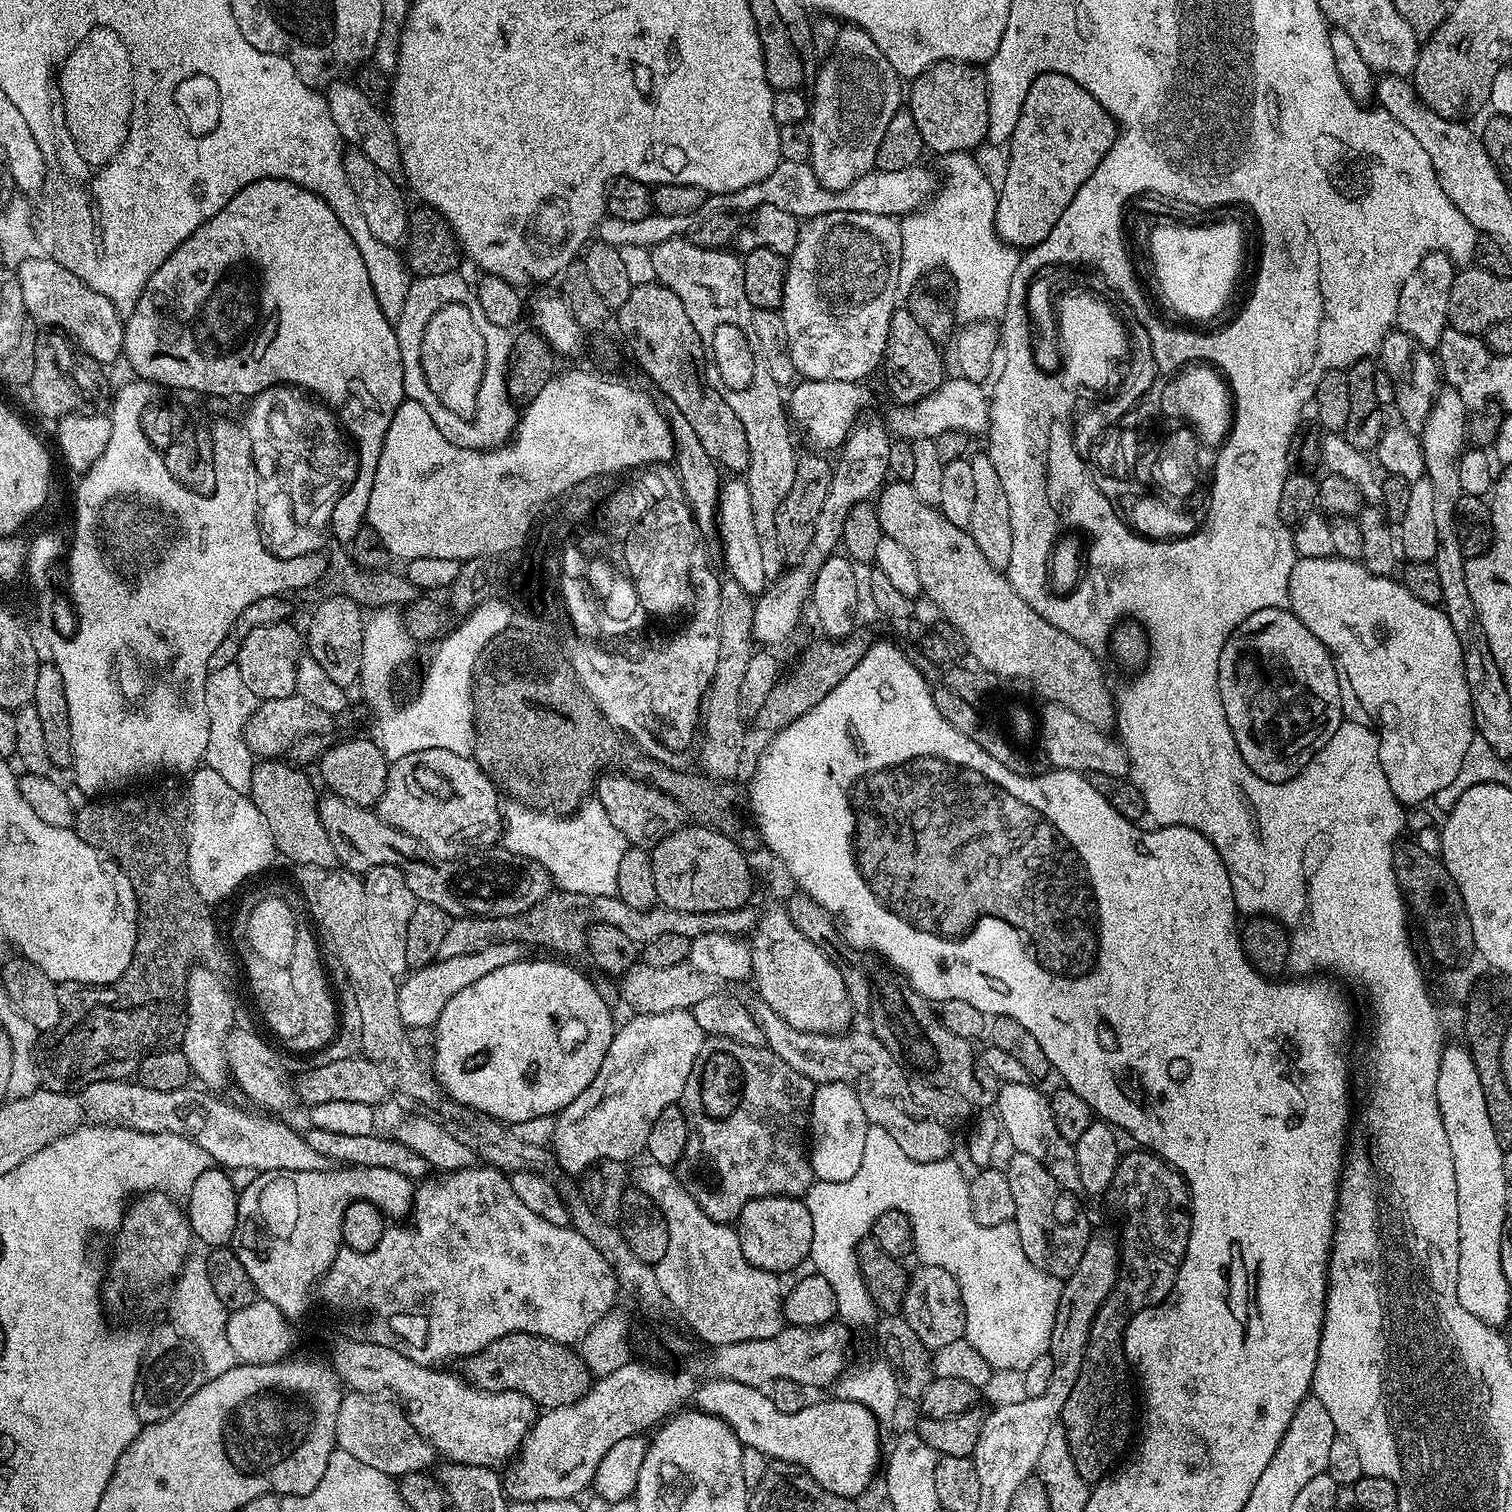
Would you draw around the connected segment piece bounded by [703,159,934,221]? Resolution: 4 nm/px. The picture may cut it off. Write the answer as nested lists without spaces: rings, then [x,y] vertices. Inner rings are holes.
[[[781,159],[774,174],[770,174],[770,178],[762,178],[762,182],[754,186],[746,186],[737,192],[709,195],[704,201],[703,211],[722,212],[732,209],[740,214],[751,214],[758,206],[769,204],[778,206],[778,210],[786,210],[786,214],[795,216],[801,221],[810,220],[814,216],[821,216],[827,212],[861,212],[903,218],[909,212],[923,209],[933,192],[932,176],[924,169],[924,166],[889,172],[876,168],[862,174],[862,178],[858,178],[855,184],[846,186],[840,192],[831,192],[820,181],[811,163]]]

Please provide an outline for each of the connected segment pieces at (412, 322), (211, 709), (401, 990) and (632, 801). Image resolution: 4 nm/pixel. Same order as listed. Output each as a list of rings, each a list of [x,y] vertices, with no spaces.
[[[459,271],[450,274],[434,274],[413,279],[410,290],[406,294],[406,302],[402,306],[402,318],[394,322],[398,350],[402,354],[402,374],[404,375],[404,395],[409,396],[414,402],[428,407],[430,404],[429,393],[420,396],[420,320],[428,316],[428,312],[436,312],[448,304],[465,304],[469,310],[479,312],[476,308],[476,294],[473,285],[460,277]]]
[[[227,664],[220,670],[208,673],[205,701],[209,715],[210,739],[206,744],[203,761],[208,768],[221,775],[234,790],[247,795],[256,760],[244,741],[244,728],[256,712],[260,701],[247,688],[236,664]]]
[[[498,942],[486,944],[482,949],[470,954],[459,954],[457,957],[437,958],[425,968],[409,971],[398,984],[398,1014],[400,1022],[405,1028],[431,1029],[436,1019],[446,1010],[446,1002],[458,994],[458,990],[466,990],[466,986],[474,986],[478,978],[486,978],[490,970],[498,970],[502,966],[510,966],[510,962],[518,962],[525,959],[525,945],[518,942]]]
[[[608,770],[599,777],[594,789],[595,799],[602,802],[606,814],[610,814],[610,822],[618,826],[620,833],[627,838],[633,848],[655,848],[657,842],[672,832],[685,827],[686,813],[674,798],[662,794],[653,784],[625,774],[620,770]]]

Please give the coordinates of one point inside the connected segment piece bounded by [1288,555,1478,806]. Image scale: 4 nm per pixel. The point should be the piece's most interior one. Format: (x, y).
(1401, 657)

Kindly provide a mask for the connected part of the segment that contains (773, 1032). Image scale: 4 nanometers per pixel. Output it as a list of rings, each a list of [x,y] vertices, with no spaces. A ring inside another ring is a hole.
[[[760,1006],[755,1009],[756,1021],[764,1035],[764,1044],[786,1066],[794,1066],[798,1074],[810,1078],[813,1085],[843,1082],[858,1094],[858,1102],[862,1102],[862,1110],[869,1124],[882,1126],[894,1142],[898,1142],[902,1154],[906,1158],[914,1158],[914,1162],[938,1162],[949,1159],[952,1148],[953,1133],[947,1128],[938,1126],[934,1118],[930,1118],[914,1102],[909,1081],[904,1081],[906,1068],[896,1060],[878,1042],[871,1031],[845,1031],[843,1034],[828,1035],[824,1032],[798,1030],[783,1021],[774,1010]]]

